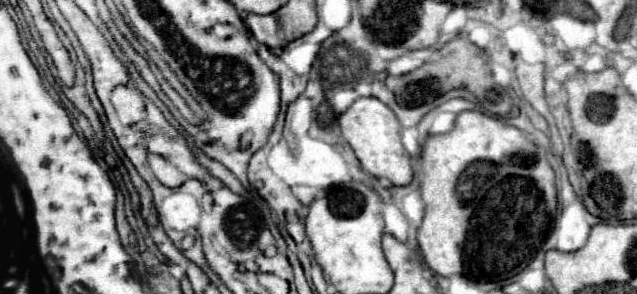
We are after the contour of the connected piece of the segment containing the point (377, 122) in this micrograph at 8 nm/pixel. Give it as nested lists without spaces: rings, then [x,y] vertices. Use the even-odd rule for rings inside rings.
[[[362,97],[356,99],[340,117],[338,117],[340,129],[344,139],[354,149],[358,161],[362,163],[362,169],[372,173],[378,179],[388,179],[392,185],[408,185],[412,181],[412,165],[410,155],[404,151],[404,145],[400,141],[402,125],[398,123],[394,111],[386,107],[380,99],[374,97]]]

